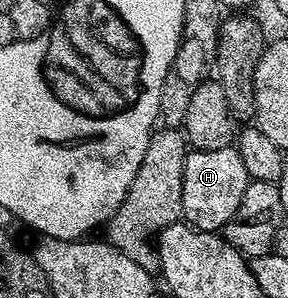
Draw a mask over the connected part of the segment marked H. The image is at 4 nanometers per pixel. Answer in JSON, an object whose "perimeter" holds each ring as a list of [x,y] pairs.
{"perimeter":[[[233,145],[211,150],[191,149],[184,160],[182,218],[195,230],[221,231],[236,216],[244,188],[252,181],[241,154]]]}

